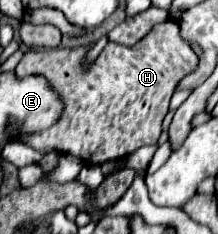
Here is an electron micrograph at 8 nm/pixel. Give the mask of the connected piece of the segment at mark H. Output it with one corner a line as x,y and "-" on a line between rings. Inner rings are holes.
166,20
156,24
138,44
122,46
122,44
106,44
100,52
98,60
92,68
80,68
80,62
88,48
72,48
72,50
28,50
20,64
16,66
16,76
44,76
50,88
60,96
64,104
64,116
52,128
36,134
18,134
20,142
32,146
40,152
58,152
58,154
72,154
82,158
88,164
100,164
110,160
122,160
128,154
136,152
146,144
154,144
154,130
160,130
160,114
164,114
164,104
170,102
176,84
190,72
196,70
198,58
190,50
190,46
180,36
180,26
174,20

